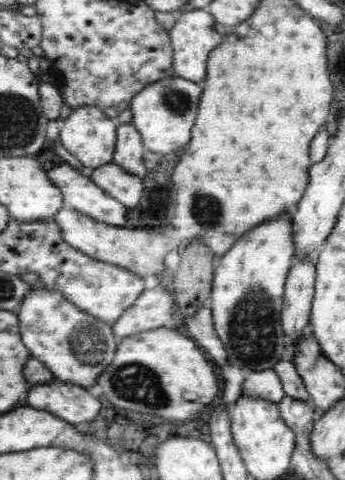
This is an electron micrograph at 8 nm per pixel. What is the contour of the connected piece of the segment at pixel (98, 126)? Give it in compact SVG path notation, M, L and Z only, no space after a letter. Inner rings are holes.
M82 105L72 109L70 115L62 120L58 139L87 170L96 169L112 161L116 145L117 122L109 118L96 106Z

